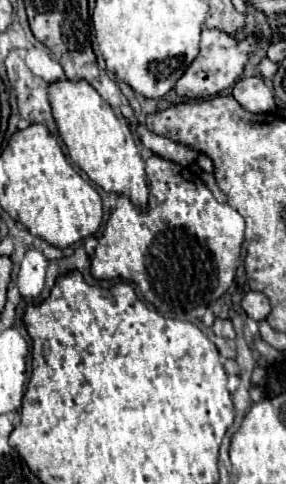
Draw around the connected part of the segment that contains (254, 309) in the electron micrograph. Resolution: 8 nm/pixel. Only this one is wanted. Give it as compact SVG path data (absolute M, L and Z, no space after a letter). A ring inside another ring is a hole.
M248 292L242 298L242 308L246 310L246 314L254 320L264 320L270 314L270 300L264 292Z

